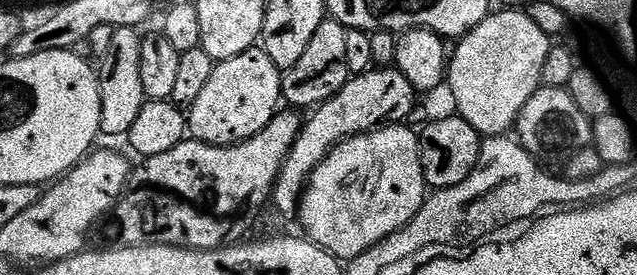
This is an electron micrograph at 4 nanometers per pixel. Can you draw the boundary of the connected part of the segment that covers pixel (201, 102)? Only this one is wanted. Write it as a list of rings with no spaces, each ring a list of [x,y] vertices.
[[[260,47],[216,62],[207,87],[203,87],[199,99],[187,109],[187,129],[192,140],[208,145],[237,145],[263,131],[282,104],[282,76],[282,70]]]

